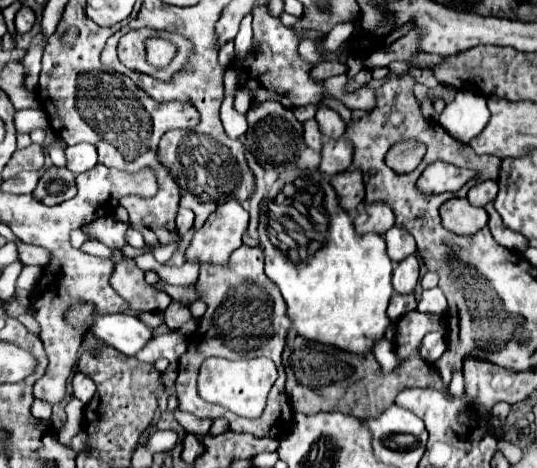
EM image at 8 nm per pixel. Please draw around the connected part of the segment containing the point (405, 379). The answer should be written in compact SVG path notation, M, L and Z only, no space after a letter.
M411 311L409 315L403 315L401 323L397 323L395 327L395 339L393 339L395 355L399 355L401 363L389 373L383 373L381 365L371 355L371 351L365 355L355 355L337 349L333 345L329 347L325 343L315 343L315 341L309 341L297 349L297 331L291 329L283 351L283 363L287 373L285 389L293 409L305 415L313 415L319 411L343 411L359 419L365 419L381 415L381 411L389 407L403 389L409 387L443 389L443 381L441 375L437 375L437 369L431 363L425 363L425 359L421 359L419 355L421 339L429 331L441 331L443 327L445 319L441 315L431 315L421 311Z

